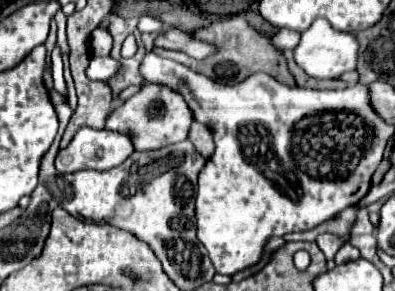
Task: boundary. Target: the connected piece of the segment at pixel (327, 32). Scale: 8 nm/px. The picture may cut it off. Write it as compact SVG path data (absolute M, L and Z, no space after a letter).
M317 19L311 23L311 27L307 31L301 33L301 41L299 45L293 49L295 61L297 65L315 79L337 79L341 73L345 71L353 71L355 63L357 63L357 39L351 33L343 33L343 31L335 31L327 21Z

